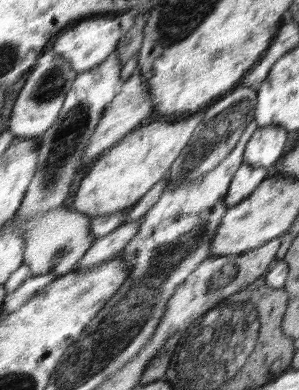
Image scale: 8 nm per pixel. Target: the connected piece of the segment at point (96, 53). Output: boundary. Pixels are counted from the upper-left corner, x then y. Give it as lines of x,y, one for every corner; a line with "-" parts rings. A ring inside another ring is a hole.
118,18
85,20
54,41
52,50
62,55
76,73
92,71
113,54
120,40

